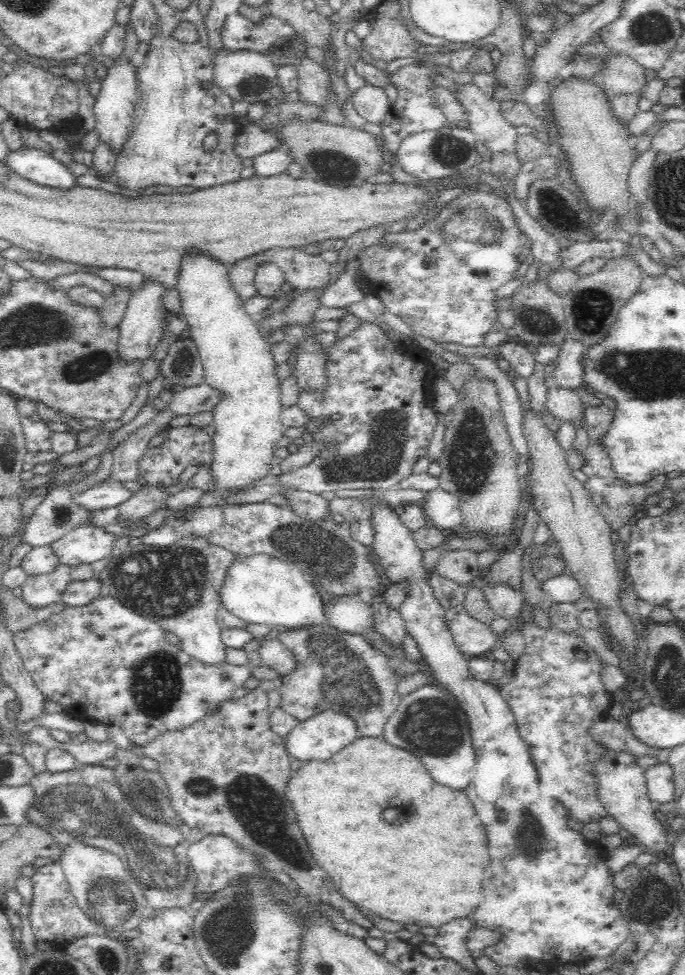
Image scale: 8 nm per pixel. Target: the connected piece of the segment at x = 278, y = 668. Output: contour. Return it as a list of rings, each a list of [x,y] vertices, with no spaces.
[[[277,637],[260,640],[258,652],[261,665],[272,668],[274,672],[278,672],[281,678],[286,677],[287,674],[292,674],[298,668],[296,655],[288,650]]]

